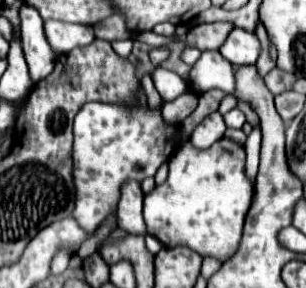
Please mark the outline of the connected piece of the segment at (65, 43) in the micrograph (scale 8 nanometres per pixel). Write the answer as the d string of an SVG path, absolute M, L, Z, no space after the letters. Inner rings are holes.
M57 21L57 33L47 35L49 45L57 53L67 53L75 47L85 47L93 43L93 27L89 25L71 25L71 23L61 23Z

